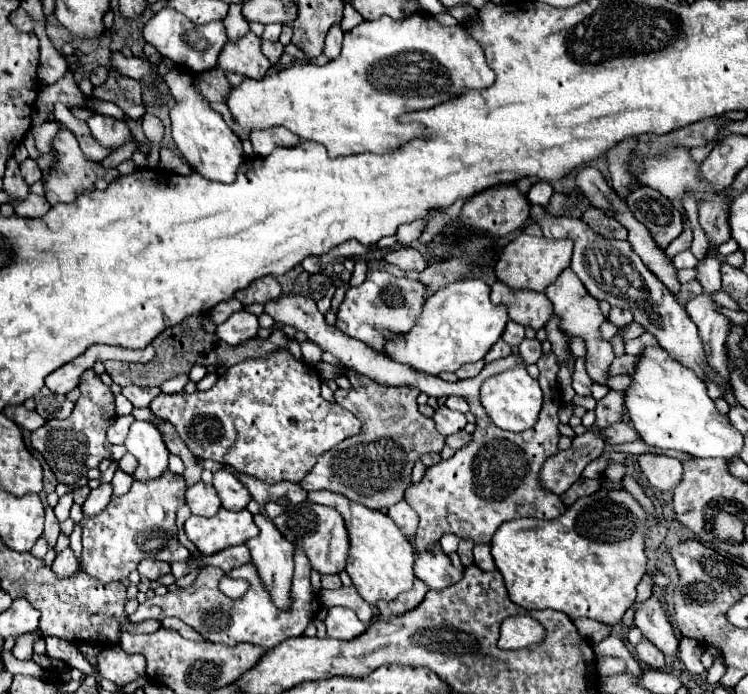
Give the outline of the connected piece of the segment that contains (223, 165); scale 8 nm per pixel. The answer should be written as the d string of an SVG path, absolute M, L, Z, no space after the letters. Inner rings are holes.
M173 70L165 74L165 82L171 90L175 106L171 108L171 122L173 122L173 140L185 160L195 168L201 176L217 182L231 182L235 180L237 166L243 160L243 146L237 134L225 124L219 112L211 108L205 96L197 90L193 76L189 72Z

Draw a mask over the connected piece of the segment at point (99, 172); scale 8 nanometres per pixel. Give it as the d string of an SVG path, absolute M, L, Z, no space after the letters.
M67 128L59 130L59 134L55 136L53 150L57 152L57 162L53 166L49 180L45 182L45 198L49 200L51 206L55 206L59 202L71 202L71 200L75 200L75 196L79 196L79 192L85 192L85 190L103 190L103 188L107 188L107 184L111 180L121 176L116 168L104 169L99 164L83 164L83 152L79 148L79 142L77 142L75 134Z

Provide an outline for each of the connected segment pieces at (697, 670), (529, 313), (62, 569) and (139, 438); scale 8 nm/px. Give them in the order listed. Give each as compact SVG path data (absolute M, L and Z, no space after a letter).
M683 637L679 641L678 656L683 660L685 668L687 668L691 674L701 676L701 674L705 674L705 672L707 672L707 670L703 668L703 664L699 662L699 656L701 656L704 651L704 647L696 640Z
M497 280L491 286L491 300L495 304L507 304L509 308L509 318L523 324L531 326L535 330L543 328L549 316L553 314L553 304L547 300L543 292L531 292L531 290L513 290L501 280Z
M65 548L63 552L59 552L57 558L55 558L55 562L53 562L55 574L59 574L59 576L71 576L71 574L75 574L77 566L79 566L79 560L73 554L71 548Z
M135 420L131 424L127 440L125 440L125 448L139 462L139 466L133 474L135 480L151 480L165 472L169 450L163 444L161 432L155 426L151 426L149 422Z

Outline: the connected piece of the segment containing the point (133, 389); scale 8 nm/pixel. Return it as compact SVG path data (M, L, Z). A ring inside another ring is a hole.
M125 386L121 394L133 404L133 406L149 406L155 396L161 394L159 388L139 388L139 386Z

